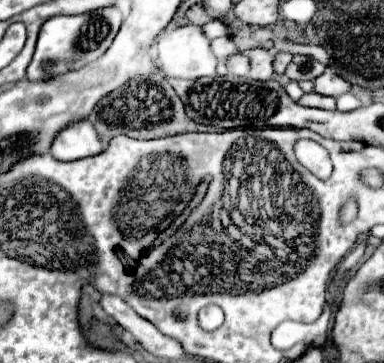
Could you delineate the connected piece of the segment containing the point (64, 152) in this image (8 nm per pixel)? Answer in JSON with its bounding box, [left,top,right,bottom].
[50,118,104,162]

